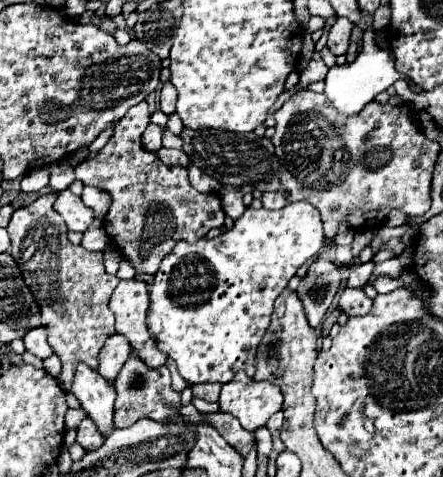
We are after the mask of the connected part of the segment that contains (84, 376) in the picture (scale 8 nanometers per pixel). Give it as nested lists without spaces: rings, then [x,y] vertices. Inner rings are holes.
[[[78,363],[78,367],[74,367],[74,379],[68,393],[72,393],[80,401],[82,409],[90,419],[94,419],[102,433],[108,433],[112,429],[116,399],[114,385],[102,379],[94,369],[86,367],[86,363]]]

